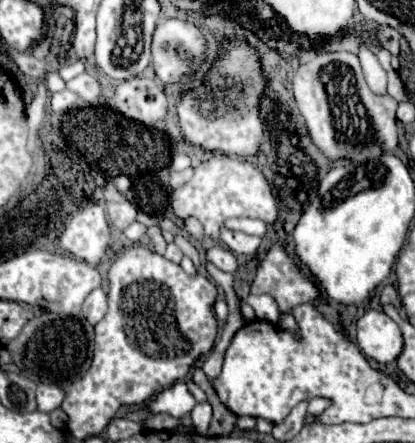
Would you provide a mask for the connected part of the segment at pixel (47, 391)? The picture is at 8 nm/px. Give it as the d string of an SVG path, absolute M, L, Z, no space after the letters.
M40 383L36 387L36 405L38 405L38 411L50 413L50 411L58 409L62 399L64 399L64 391L60 387L56 387L56 385Z

